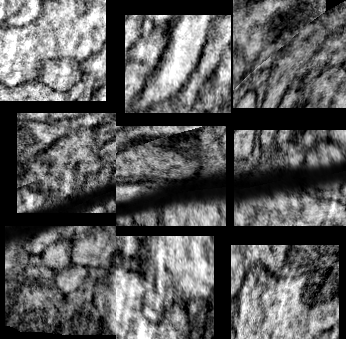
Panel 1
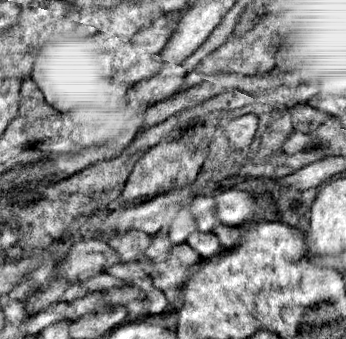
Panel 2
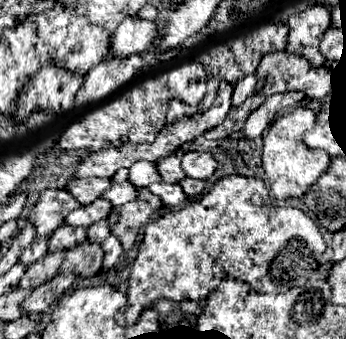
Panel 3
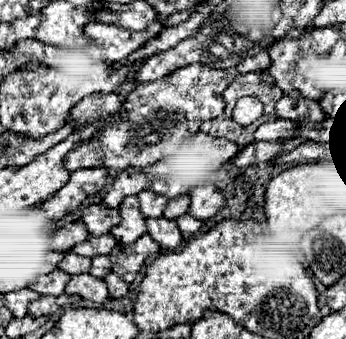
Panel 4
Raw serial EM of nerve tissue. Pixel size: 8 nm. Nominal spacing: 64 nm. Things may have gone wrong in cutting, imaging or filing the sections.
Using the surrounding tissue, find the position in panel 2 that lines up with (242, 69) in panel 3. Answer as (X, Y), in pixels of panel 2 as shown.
(300, 128)

